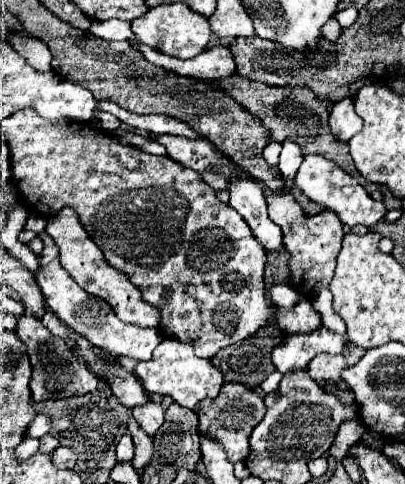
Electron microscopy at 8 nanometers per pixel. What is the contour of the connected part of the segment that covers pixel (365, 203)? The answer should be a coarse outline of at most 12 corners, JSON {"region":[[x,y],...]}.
{"region":[[304,156],[297,184],[349,228],[387,214],[353,176]]}

